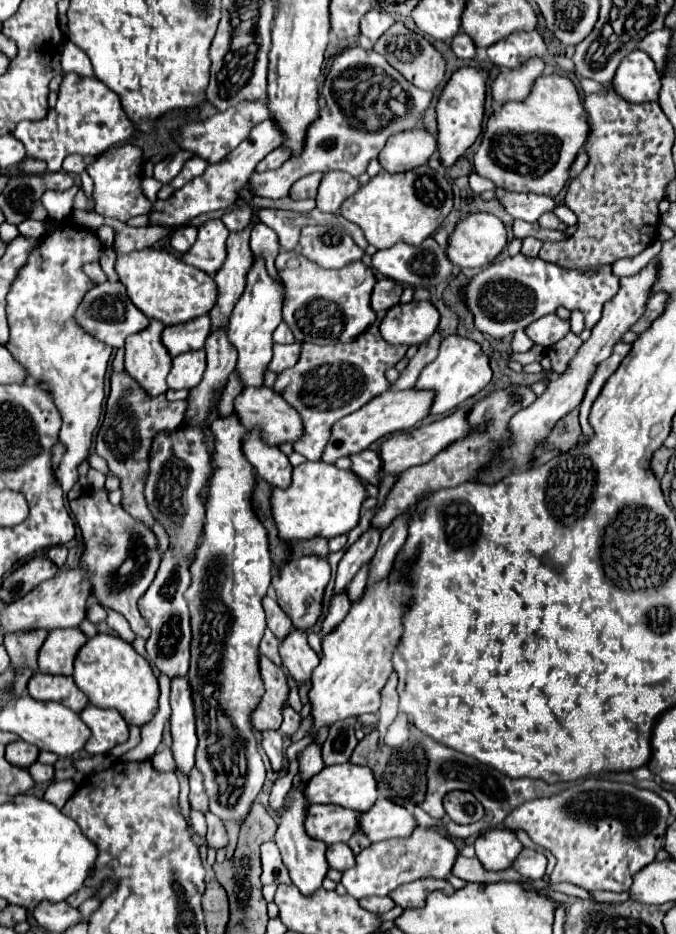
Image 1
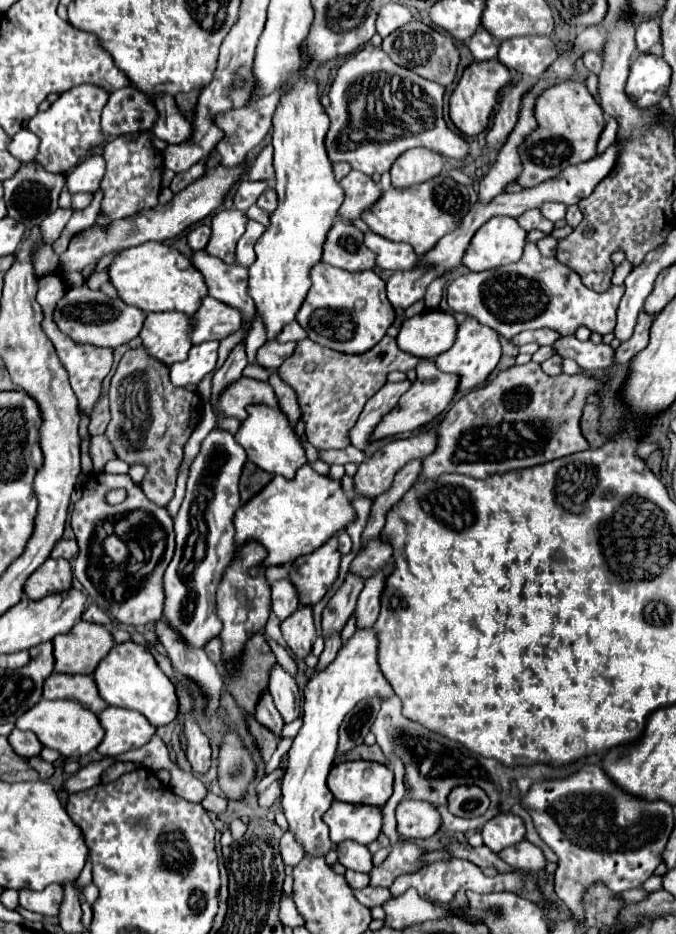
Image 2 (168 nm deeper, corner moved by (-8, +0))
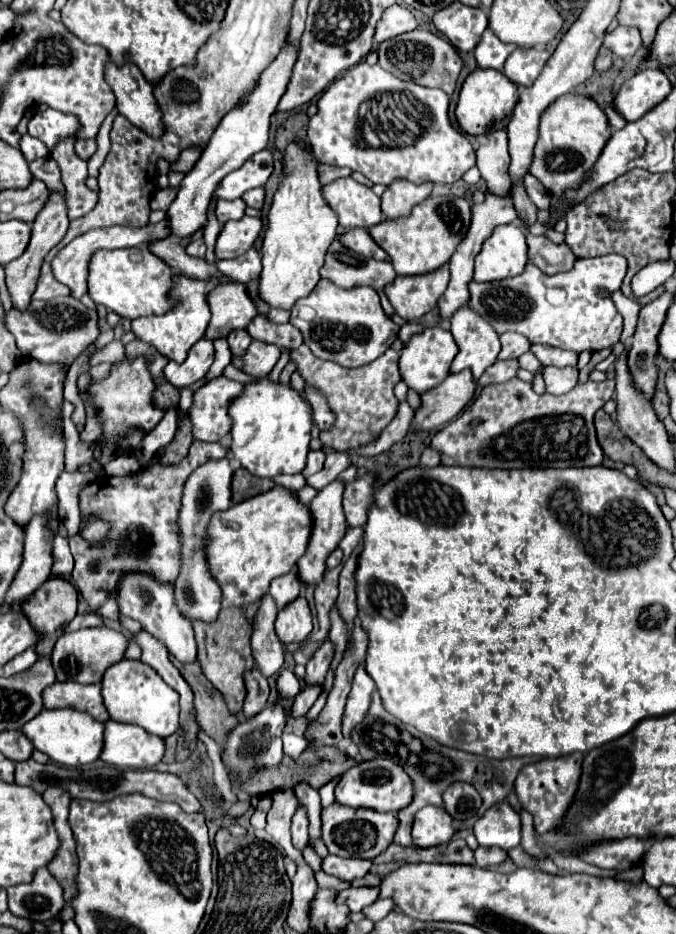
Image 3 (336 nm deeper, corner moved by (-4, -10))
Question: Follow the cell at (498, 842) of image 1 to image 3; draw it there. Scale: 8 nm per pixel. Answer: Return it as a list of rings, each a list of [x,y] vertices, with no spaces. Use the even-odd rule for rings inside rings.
[[[508,802],[496,804],[474,824],[474,836],[480,846],[498,846],[504,850],[520,844],[520,816]]]

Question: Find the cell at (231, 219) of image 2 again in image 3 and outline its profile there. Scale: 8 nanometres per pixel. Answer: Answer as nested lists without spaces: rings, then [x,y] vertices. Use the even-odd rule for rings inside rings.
[[[242,216],[240,220],[228,220],[216,240],[216,260],[230,260],[244,254],[256,242],[260,228],[260,218]]]

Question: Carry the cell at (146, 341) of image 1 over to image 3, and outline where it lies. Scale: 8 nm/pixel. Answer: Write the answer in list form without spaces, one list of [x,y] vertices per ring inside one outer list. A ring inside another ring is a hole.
[[[174,276],[174,290],[172,296],[178,302],[172,312],[166,312],[162,316],[148,316],[148,318],[136,318],[132,320],[132,332],[138,340],[152,344],[162,356],[168,360],[174,360],[182,364],[188,356],[188,350],[202,338],[204,328],[208,326],[208,304],[204,304],[204,292],[206,284],[192,284],[192,280],[184,280],[184,276]]]

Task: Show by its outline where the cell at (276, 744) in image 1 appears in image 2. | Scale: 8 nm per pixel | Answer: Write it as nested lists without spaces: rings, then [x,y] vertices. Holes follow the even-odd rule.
[[[264,690],[264,694],[260,696],[260,702],[256,704],[256,712],[254,712],[256,720],[266,726],[268,730],[272,730],[276,736],[280,736],[280,730],[284,726],[284,722],[280,720],[280,714],[272,702],[272,696],[268,690]]]

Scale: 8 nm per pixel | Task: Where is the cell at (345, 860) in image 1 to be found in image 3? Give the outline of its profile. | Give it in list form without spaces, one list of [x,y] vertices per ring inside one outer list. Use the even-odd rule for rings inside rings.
[[[328,854],[324,858],[324,872],[342,880],[356,880],[356,878],[364,878],[370,870],[372,862],[370,860],[362,860],[362,858],[340,858],[340,856],[332,856]]]

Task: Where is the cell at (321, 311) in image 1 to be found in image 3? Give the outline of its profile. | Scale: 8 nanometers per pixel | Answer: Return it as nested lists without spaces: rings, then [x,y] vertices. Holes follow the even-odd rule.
[[[324,278],[316,284],[312,296],[306,296],[296,308],[292,308],[290,324],[302,332],[304,344],[318,358],[346,368],[358,368],[376,360],[398,336],[398,326],[384,314],[380,296],[374,288],[342,290]]]

